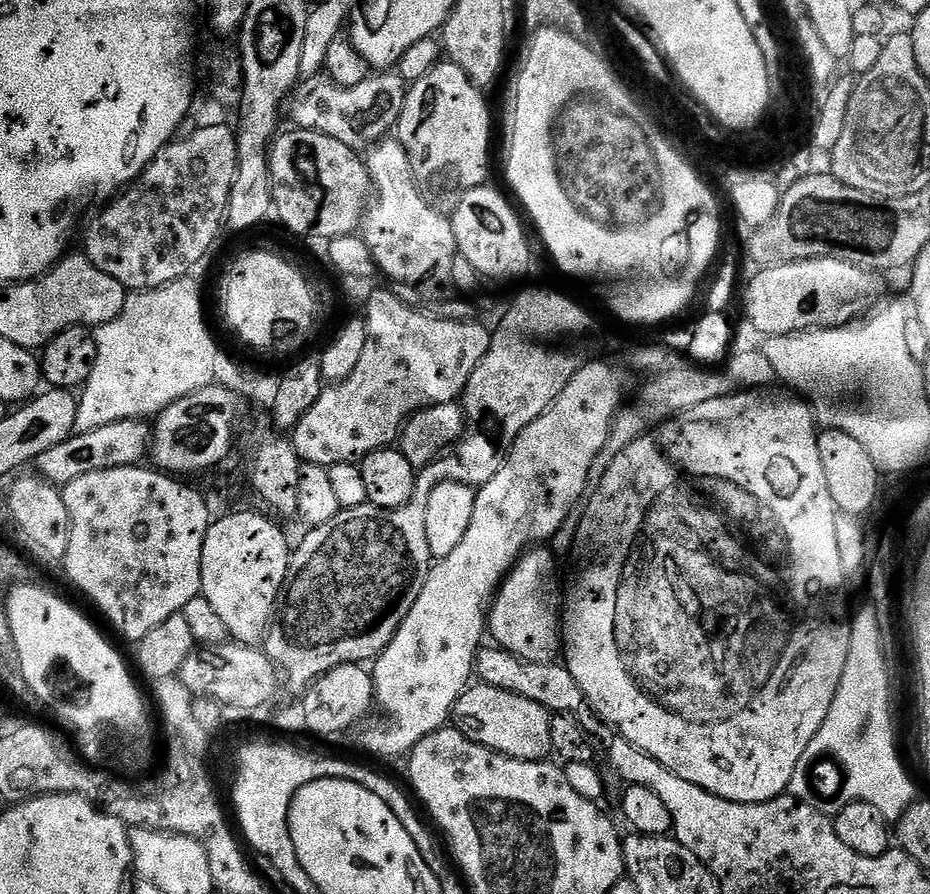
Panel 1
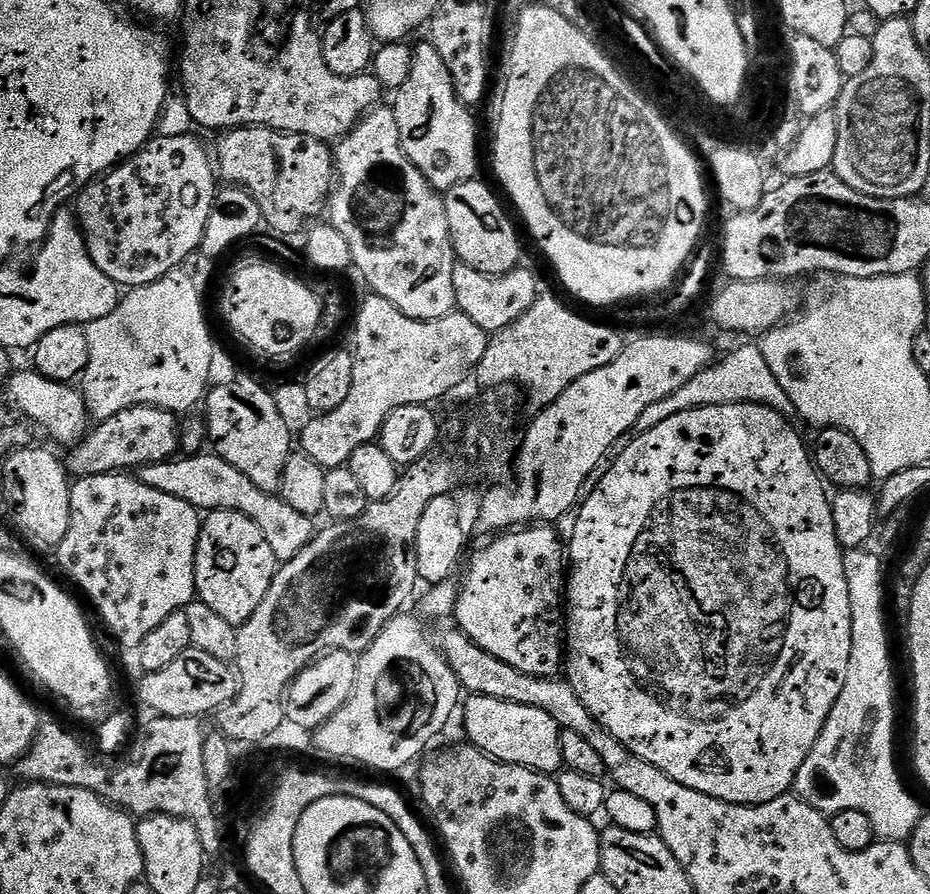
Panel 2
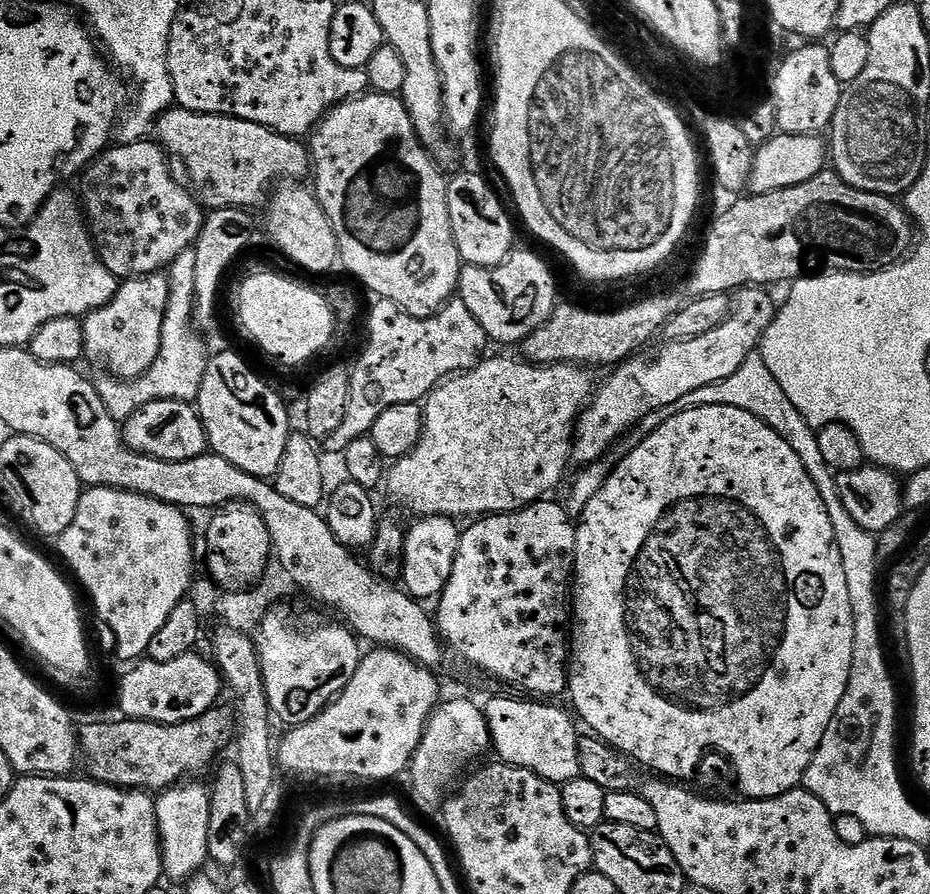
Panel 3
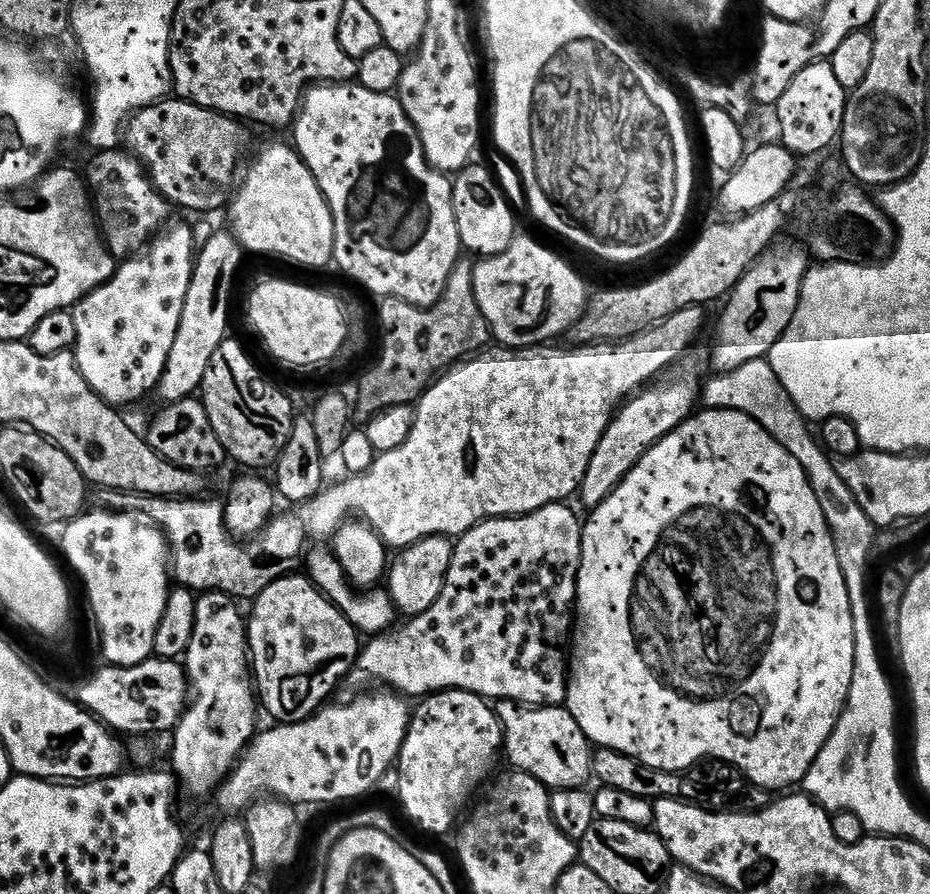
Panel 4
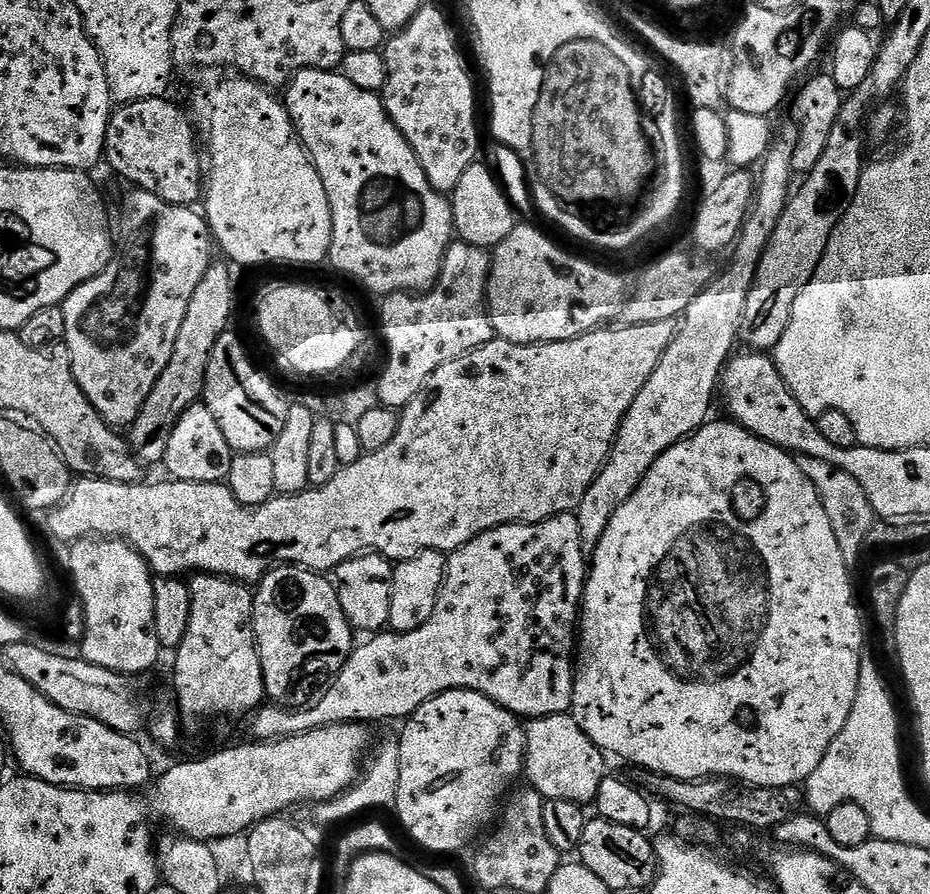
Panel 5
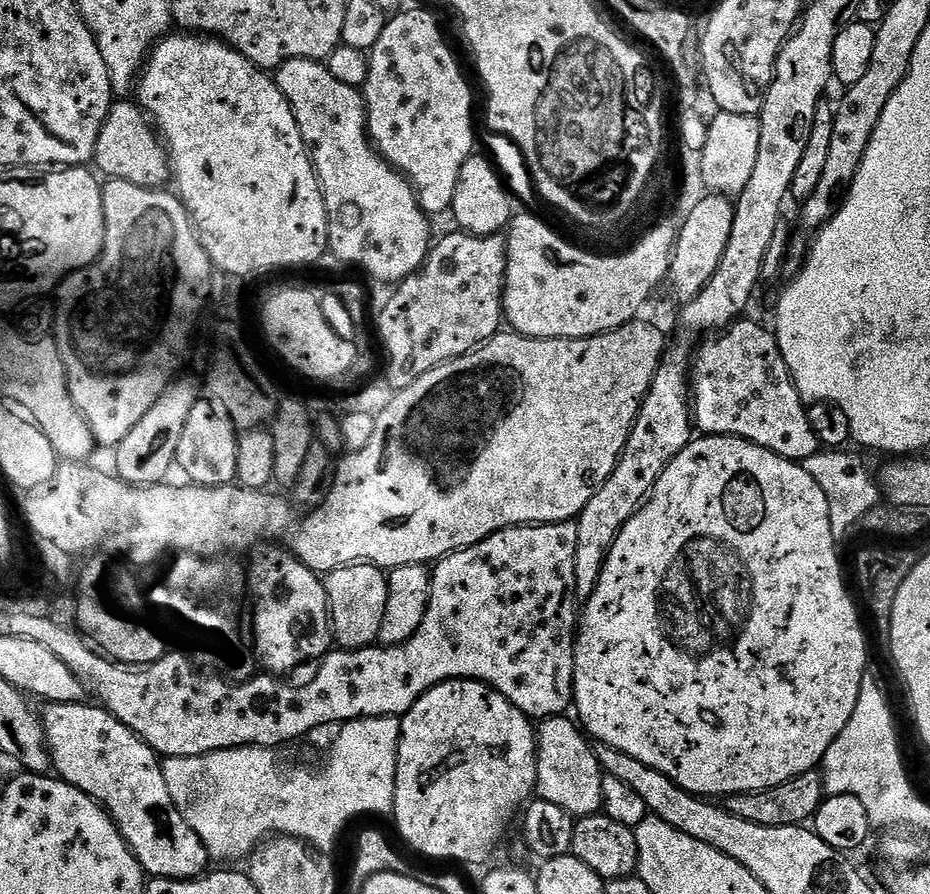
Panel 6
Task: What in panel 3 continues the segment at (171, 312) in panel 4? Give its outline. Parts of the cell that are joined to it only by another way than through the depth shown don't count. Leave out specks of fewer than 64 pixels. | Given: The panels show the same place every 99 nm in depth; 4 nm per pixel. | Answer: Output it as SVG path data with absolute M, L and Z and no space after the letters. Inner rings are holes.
M167 275L133 276L131 280L123 281L117 287L114 298L109 304L83 317L85 357L89 361L92 359L98 367L104 368L100 370L117 378L140 376L146 370L150 370L150 366L154 366L158 358L158 350L162 342L162 322L168 309L169 298L170 286Z

